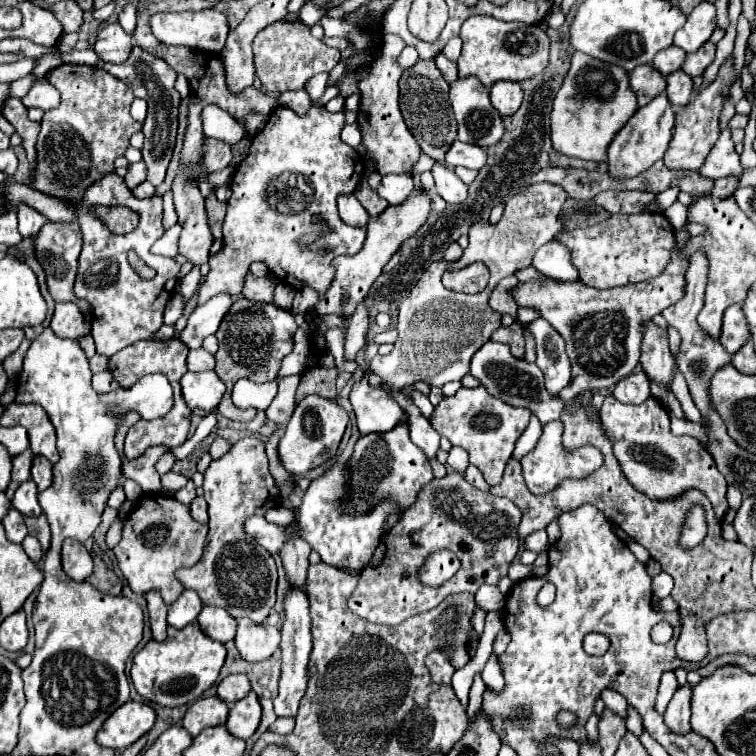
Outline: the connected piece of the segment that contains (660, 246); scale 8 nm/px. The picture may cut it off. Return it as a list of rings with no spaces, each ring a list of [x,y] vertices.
[[[662,213],[612,215],[600,225],[562,231],[556,237],[572,251],[572,263],[580,271],[580,281],[594,289],[656,277],[668,265],[670,249],[674,247],[674,229]]]

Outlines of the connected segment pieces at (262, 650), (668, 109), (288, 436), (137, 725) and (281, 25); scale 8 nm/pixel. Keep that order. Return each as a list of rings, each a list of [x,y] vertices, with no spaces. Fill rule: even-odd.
[[[240,619],[234,643],[240,655],[246,655],[246,661],[264,661],[280,647],[280,629],[266,623],[258,625],[248,619]]]
[[[662,93],[656,99],[652,99],[648,105],[640,107],[636,115],[620,129],[612,145],[608,147],[608,171],[614,177],[636,177],[644,169],[648,169],[652,163],[664,157],[664,151],[672,139],[674,131],[674,111],[668,101],[668,97]]]
[[[318,395],[306,397],[304,401],[300,401],[296,405],[296,409],[286,425],[286,431],[280,439],[280,445],[278,445],[280,463],[294,477],[306,475],[310,469],[326,463],[328,459],[332,459],[336,455],[346,425],[348,425],[348,413],[336,401],[322,399]]]
[[[128,701],[104,721],[104,725],[96,735],[96,741],[104,747],[124,751],[128,745],[132,745],[144,733],[148,733],[154,721],[156,721],[156,713],[150,705]]]
[[[274,21],[272,25],[264,27],[252,43],[254,49],[254,65],[256,77],[262,81],[264,89],[270,93],[282,93],[288,89],[302,89],[310,77],[316,73],[332,71],[340,61],[340,51],[328,47],[326,43],[314,39],[310,35],[310,27],[302,21]]]

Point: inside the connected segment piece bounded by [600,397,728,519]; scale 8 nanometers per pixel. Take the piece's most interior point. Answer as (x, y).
(661, 466)

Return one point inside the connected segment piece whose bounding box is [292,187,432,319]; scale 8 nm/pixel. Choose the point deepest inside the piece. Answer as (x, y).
(354, 275)

